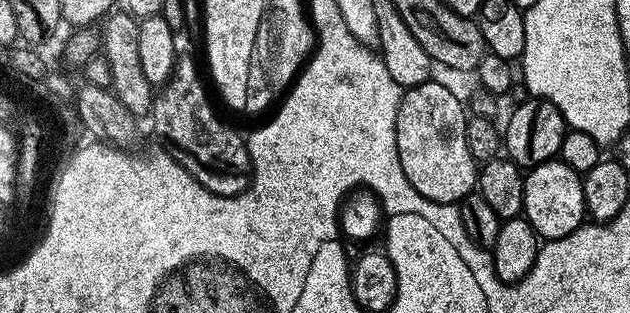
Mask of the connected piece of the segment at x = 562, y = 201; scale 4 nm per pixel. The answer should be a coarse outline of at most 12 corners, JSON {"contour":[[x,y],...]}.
{"contour":[[559,158],[524,173],[524,219],[542,241],[586,223],[582,177]]}

